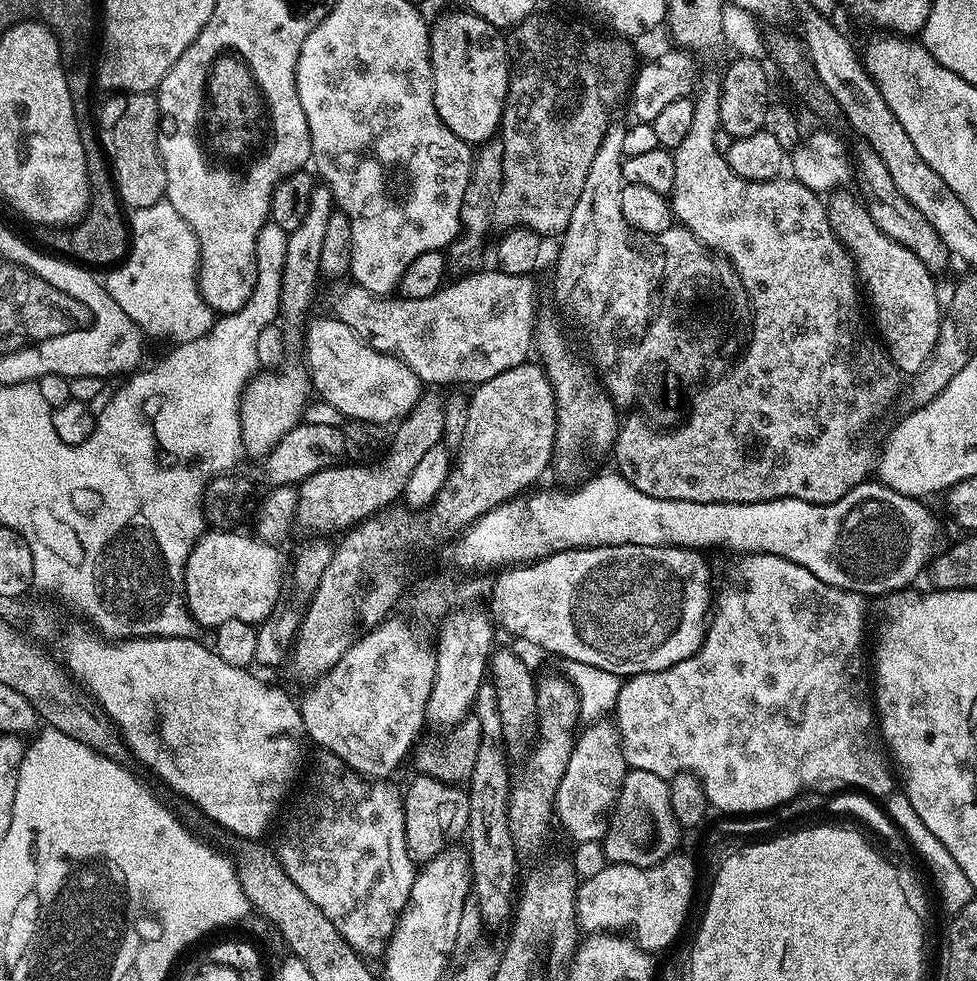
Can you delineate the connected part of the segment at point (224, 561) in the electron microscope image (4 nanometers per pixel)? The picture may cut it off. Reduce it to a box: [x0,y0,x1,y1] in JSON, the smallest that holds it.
[184,530,284,630]

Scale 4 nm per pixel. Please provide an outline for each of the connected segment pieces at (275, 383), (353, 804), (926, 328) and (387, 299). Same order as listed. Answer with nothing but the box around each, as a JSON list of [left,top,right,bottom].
[[240,367,313,458],[278,750,418,958],[826,190,942,376],[335,270,536,386]]

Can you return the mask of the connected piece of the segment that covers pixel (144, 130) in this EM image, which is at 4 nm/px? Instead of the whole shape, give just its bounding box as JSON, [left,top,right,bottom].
[98,92,166,210]

